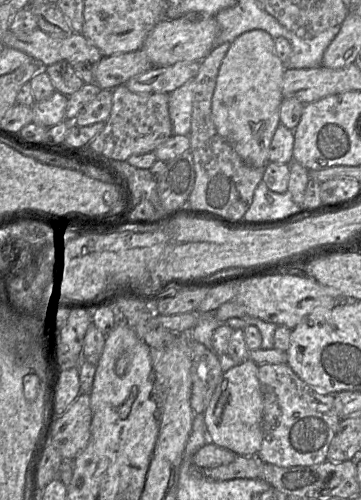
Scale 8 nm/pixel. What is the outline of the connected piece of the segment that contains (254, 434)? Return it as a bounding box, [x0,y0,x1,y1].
[204,359,263,456]

